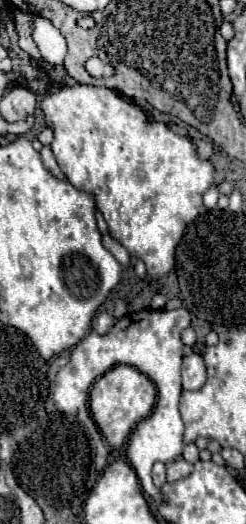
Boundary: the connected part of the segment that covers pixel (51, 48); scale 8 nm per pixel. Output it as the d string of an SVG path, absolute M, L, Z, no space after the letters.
M34 16L34 42L42 54L42 60L48 64L62 64L66 56L66 39L50 20Z

